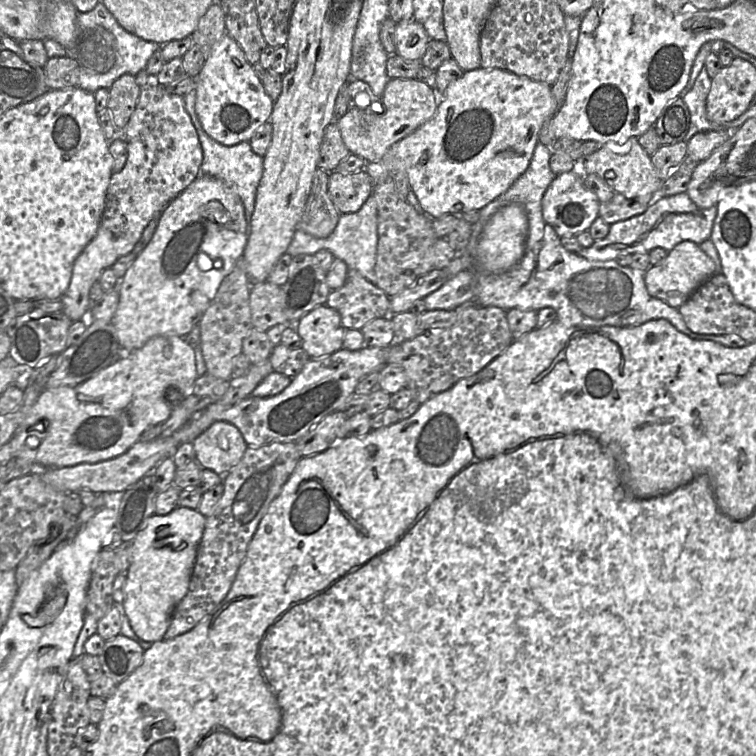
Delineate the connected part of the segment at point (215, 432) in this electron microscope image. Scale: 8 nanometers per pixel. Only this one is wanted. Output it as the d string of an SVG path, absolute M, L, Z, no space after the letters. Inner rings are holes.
M214 422L192 442L195 451L195 461L202 469L209 469L220 476L231 471L242 459L248 444L236 426L229 422Z

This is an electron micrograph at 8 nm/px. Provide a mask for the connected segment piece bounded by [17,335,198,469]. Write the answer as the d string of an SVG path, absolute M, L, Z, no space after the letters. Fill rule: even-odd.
M177 335L157 336L141 348L126 353L123 358L82 384L45 389L17 431L26 430L39 422L47 423L47 435L40 444L35 467L64 468L113 459L138 442L146 429L162 425L170 417L175 406L167 400L166 393L169 389L179 390L182 399L186 398L193 392L197 378L194 347Z

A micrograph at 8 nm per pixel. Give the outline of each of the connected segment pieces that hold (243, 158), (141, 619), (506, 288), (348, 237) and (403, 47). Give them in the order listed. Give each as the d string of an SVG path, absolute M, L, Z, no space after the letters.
M193 88L186 95L184 95L183 98L185 109L197 131L203 151L200 174L209 175L221 180L228 188L241 198L245 211L248 237L250 232L251 217L255 207L256 191L263 174L263 157L254 153L247 141L242 141L232 146L226 146L212 139L203 129L195 111L196 90Z
M179 506L167 515L152 515L133 540L122 611L140 639L150 643L164 640L173 612L188 591L205 522L197 509Z
M538 142L526 171L505 193L480 209L478 221L472 224L472 234L465 249L472 257L475 256L475 247L485 224L502 207L521 204L529 224L525 253L518 264L502 274L477 269L475 302L478 306L499 307L505 311L513 308L539 311L551 307L557 312L559 322L582 328L631 327L650 320L666 319L681 333L695 340L714 341L729 348L741 348L748 344L736 334L699 334L689 330L678 309L648 293L645 271L621 267L615 260L588 260L567 251L542 214L543 195L556 176L550 169L551 154L551 146Z
M371 194L357 212L340 214L334 231L326 238L316 238L301 230L296 230L286 253L294 257L302 254L314 255L322 249L328 250L336 259L344 261L348 269L357 270L368 281L376 284L377 245L377 203Z
M414 19L396 24L396 54L404 60L420 62L429 41L425 28Z

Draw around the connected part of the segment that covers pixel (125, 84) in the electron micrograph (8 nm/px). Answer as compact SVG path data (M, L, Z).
M124 74L114 81L109 89L107 108L112 116L117 131L123 131L132 116L141 87L136 83L135 76Z

